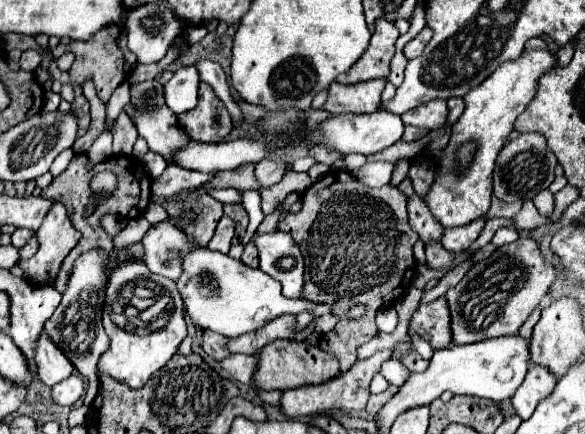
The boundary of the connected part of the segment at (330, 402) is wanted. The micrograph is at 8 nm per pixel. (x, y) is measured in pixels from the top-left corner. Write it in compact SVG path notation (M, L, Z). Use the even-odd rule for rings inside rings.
M379 350L375 352L369 360L363 362L355 362L355 366L341 374L339 378L333 378L325 384L317 384L317 386L301 386L301 388L293 388L293 390L285 390L281 394L279 400L279 410L289 416L289 418L299 418L299 416L313 416L313 414L321 414L325 410L331 408L341 408L341 410L363 410L367 406L369 400L369 382L371 378L381 372L381 364L385 360L389 360L389 356L393 354L393 350Z

